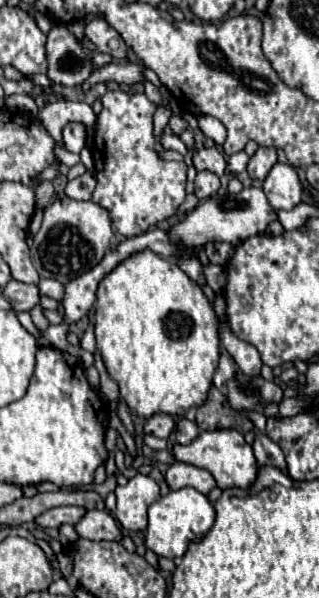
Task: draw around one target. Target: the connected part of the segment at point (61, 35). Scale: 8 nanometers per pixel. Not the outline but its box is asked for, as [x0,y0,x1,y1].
[47,26,93,86]

